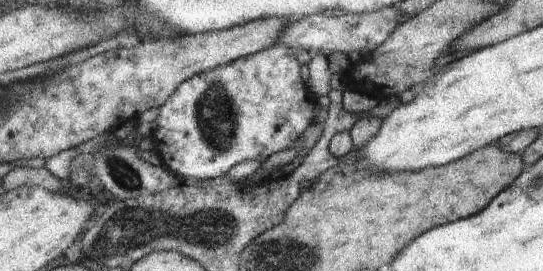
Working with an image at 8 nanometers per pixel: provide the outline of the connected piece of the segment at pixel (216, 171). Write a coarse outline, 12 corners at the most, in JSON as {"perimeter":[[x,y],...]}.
{"perimeter":[[285,44],[160,106],[162,164],[206,181],[295,146],[313,118]]}

